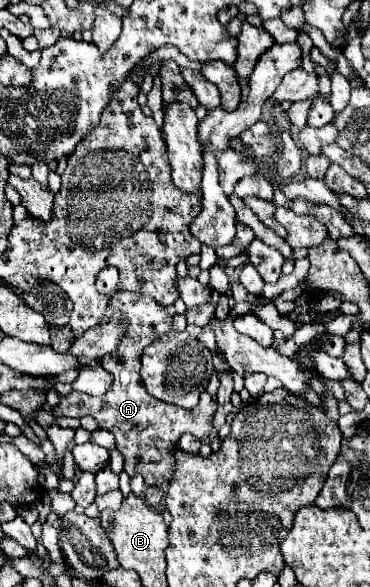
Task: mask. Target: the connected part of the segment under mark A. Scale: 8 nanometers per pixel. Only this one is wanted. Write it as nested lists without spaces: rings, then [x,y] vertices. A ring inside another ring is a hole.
[[[118,291],[108,303],[104,319],[108,319],[110,313],[114,313],[114,309],[122,309],[122,313],[126,313],[128,317],[128,323],[126,323],[126,337],[122,339],[122,345],[118,345],[114,355],[106,355],[102,363],[102,367],[114,377],[110,391],[102,397],[70,393],[66,397],[60,397],[60,403],[52,409],[56,417],[92,415],[98,421],[100,429],[108,429],[110,433],[114,433],[116,449],[122,453],[124,471],[130,477],[142,475],[146,485],[164,485],[170,481],[170,473],[174,473],[174,459],[170,457],[170,445],[176,445],[182,433],[192,433],[200,441],[208,441],[208,437],[212,435],[212,415],[216,411],[216,401],[208,393],[202,393],[200,403],[194,409],[182,409],[150,397],[142,387],[140,357],[142,351],[158,335],[172,331],[174,311],[162,307],[158,301],[146,297],[144,293],[132,293],[132,291]]]

